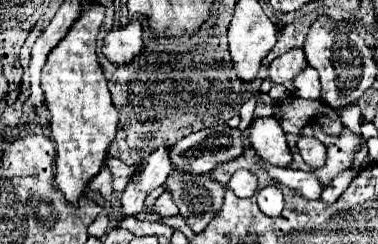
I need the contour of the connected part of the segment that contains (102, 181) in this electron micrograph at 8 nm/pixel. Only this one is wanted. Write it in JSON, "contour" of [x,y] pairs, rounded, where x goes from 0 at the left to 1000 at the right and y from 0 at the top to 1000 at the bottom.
{"contour":[[[270,693],[270,701],[233,750],[233,766],[238,766],[243,783],[270,791],[270,807],[275,807],[280,824],[291,824],[291,799],[296,799],[296,725],[291,725],[291,701],[286,701],[286,693]]]}

